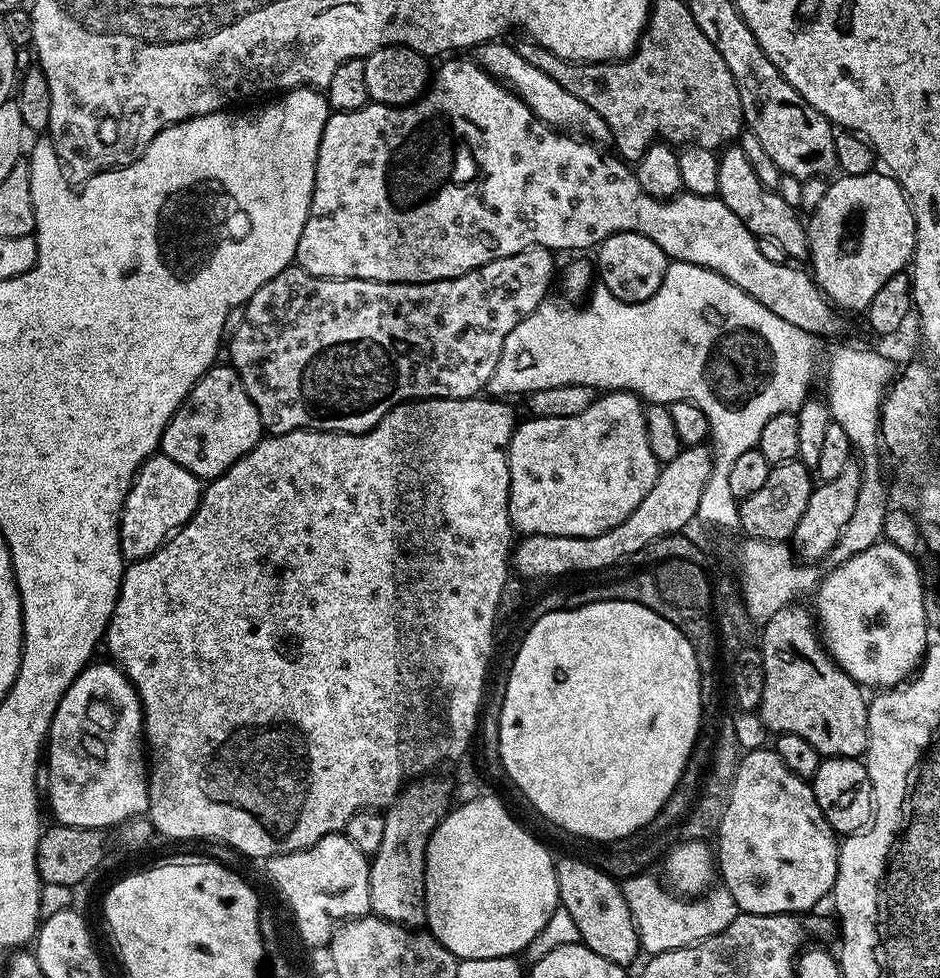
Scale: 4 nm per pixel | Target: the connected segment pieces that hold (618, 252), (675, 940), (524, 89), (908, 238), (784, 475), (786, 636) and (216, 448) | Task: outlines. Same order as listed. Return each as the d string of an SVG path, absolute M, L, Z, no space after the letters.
M619 232L607 236L595 249L594 255L594 268L602 287L610 290L614 298L631 304L646 302L646 298L653 296L658 286L662 286L662 278L670 263L658 242L650 242L650 238L637 232Z
M641 874L626 878L622 881L622 887L626 904L630 906L630 914L634 918L634 926L638 930L640 947L645 953L648 952L649 957L702 942L722 930L726 930L726 926L730 926L730 922L734 922L734 918L741 915L740 908L734 902L734 894L730 894L728 888L713 886L703 895L697 895L695 898L685 898L669 890L659 879L656 881L654 877L648 875L652 874Z
M497 38L488 41L487 44L476 45L474 49L476 63L489 72L495 80L499 80L501 84L511 88L513 94L522 98L526 102L526 106L530 106L533 114L544 124L557 130L571 130L592 142L609 139L606 122L597 112L590 110L590 106L586 106L586 102L582 102L582 98L574 98L574 94L570 94L570 90L562 90L562 86L558 86L558 82L554 82L554 78L550 78L550 74L542 74L542 70L538 70L538 66L530 66L530 62L526 62L526 58L522 58L522 54L518 54L515 46L511 43L503 44L504 42L503 39Z
M873 170L861 176L841 175L839 179L829 183L826 198L818 202L806 220L808 256L812 260L810 271L829 304L845 313L863 313L870 306L874 294L878 294L879 288L894 274L909 267L916 252L916 223L908 197L891 174Z
M798 458L774 464L766 483L756 493L750 494L750 498L739 501L739 527L744 528L743 535L754 539L791 541L802 514L806 514L806 502L810 502L813 487L813 473Z
M800 602L789 604L779 609L762 627L764 637L758 641L758 647L764 659L764 689L762 702L758 709L763 724L774 734L798 734L810 742L821 754L821 757L844 756L859 759L867 753L868 748L868 713L866 711L866 696L861 685L850 679L833 662L824 646L824 641L814 627L814 616L804 609Z
M220 367L209 368L208 373L192 387L180 409L173 414L172 421L164 427L164 437L160 439L159 451L163 455L169 456L171 460L178 462L178 466L190 470L204 482L215 480L230 466L234 466L234 462L243 458L261 440L264 432L264 423L260 420L250 394L246 394L242 378L235 368Z

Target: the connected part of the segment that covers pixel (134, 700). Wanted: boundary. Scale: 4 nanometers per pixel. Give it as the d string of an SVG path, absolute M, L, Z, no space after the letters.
M89 663L78 674L78 678L74 678L62 702L58 702L58 710L52 715L46 741L46 804L47 807L48 804L52 807L55 819L61 824L109 830L108 828L123 826L147 813L150 803L150 768L146 763L144 712L140 709L136 687L115 663L96 663Z

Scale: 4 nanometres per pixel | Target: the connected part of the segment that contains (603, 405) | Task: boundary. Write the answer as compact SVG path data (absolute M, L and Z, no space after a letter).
M604 392L597 395L596 401L590 406L586 406L586 410L582 410L582 414L574 414L566 418L534 416L521 419L517 423L508 447L508 473L510 474L508 517L512 520L513 529L524 528L522 530L531 530L533 533L544 535L592 536L602 534L604 531L610 530L611 527L618 526L626 518L630 518L630 514L638 509L638 504L646 498L646 494L649 494L650 490L654 490L662 467L654 454L654 450L650 448L645 411L645 405L640 397L635 396L633 392Z

